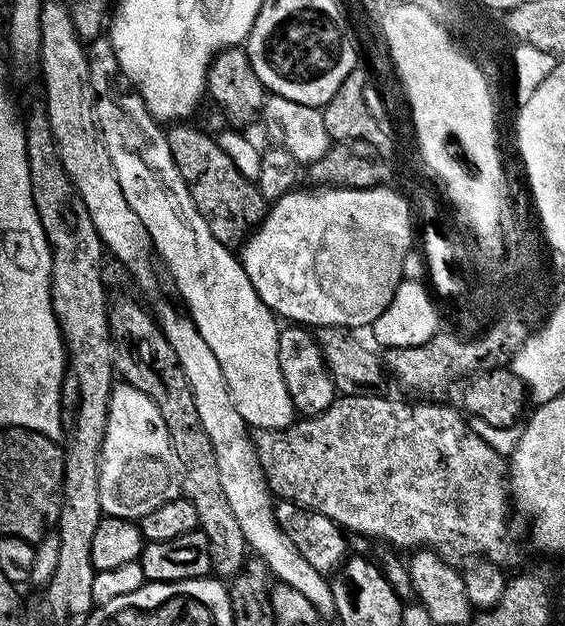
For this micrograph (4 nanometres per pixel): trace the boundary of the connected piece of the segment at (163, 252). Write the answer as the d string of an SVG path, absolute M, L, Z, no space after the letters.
M107 36L97 37L87 46L86 52L96 106L96 123L100 126L100 136L106 143L106 151L110 151L110 163L114 163L114 175L118 175L118 187L122 187L122 195L126 195L130 211L134 211L134 215L142 219L142 227L146 227L150 235L155 256L164 260L165 267L176 280L176 289L184 299L183 308L187 316L192 318L202 339L206 339L206 347L214 351L214 359L218 359L222 375L226 375L226 387L230 387L234 407L238 407L238 415L242 415L244 424L253 430L284 429L292 424L294 410L278 363L278 335L281 326L276 314L268 310L258 291L254 291L239 256L216 238L214 231L210 231L206 219L198 211L174 163L174 155L170 155L168 135L161 122L152 116L139 93L119 93L112 86L116 77L121 76L121 72L120 64L114 55L114 47L109 43Z

